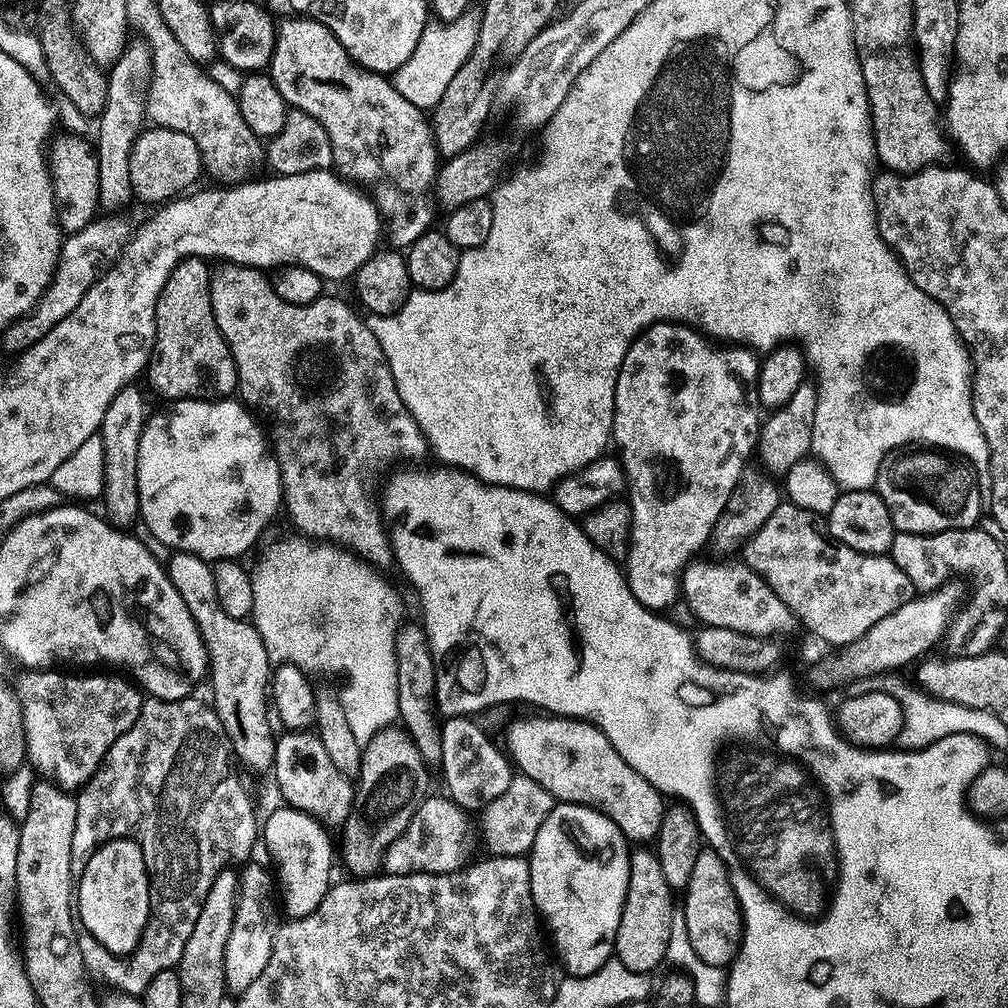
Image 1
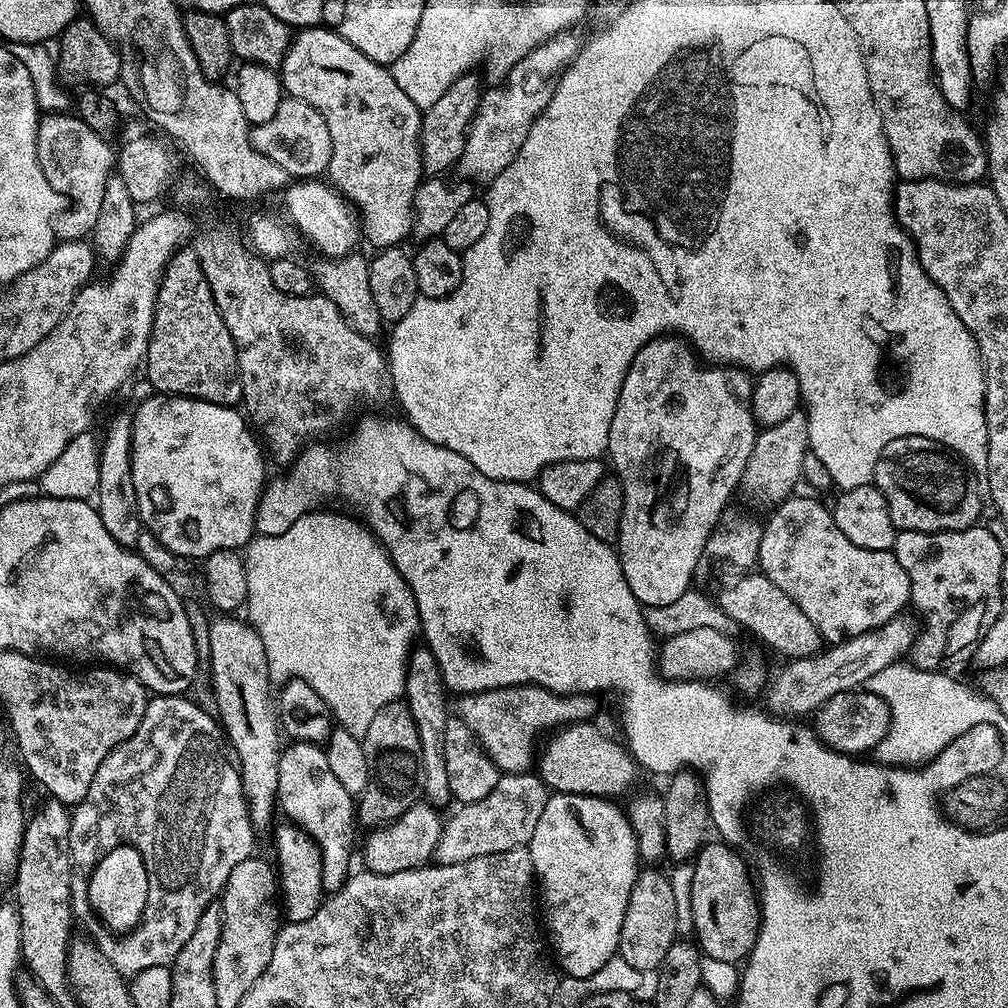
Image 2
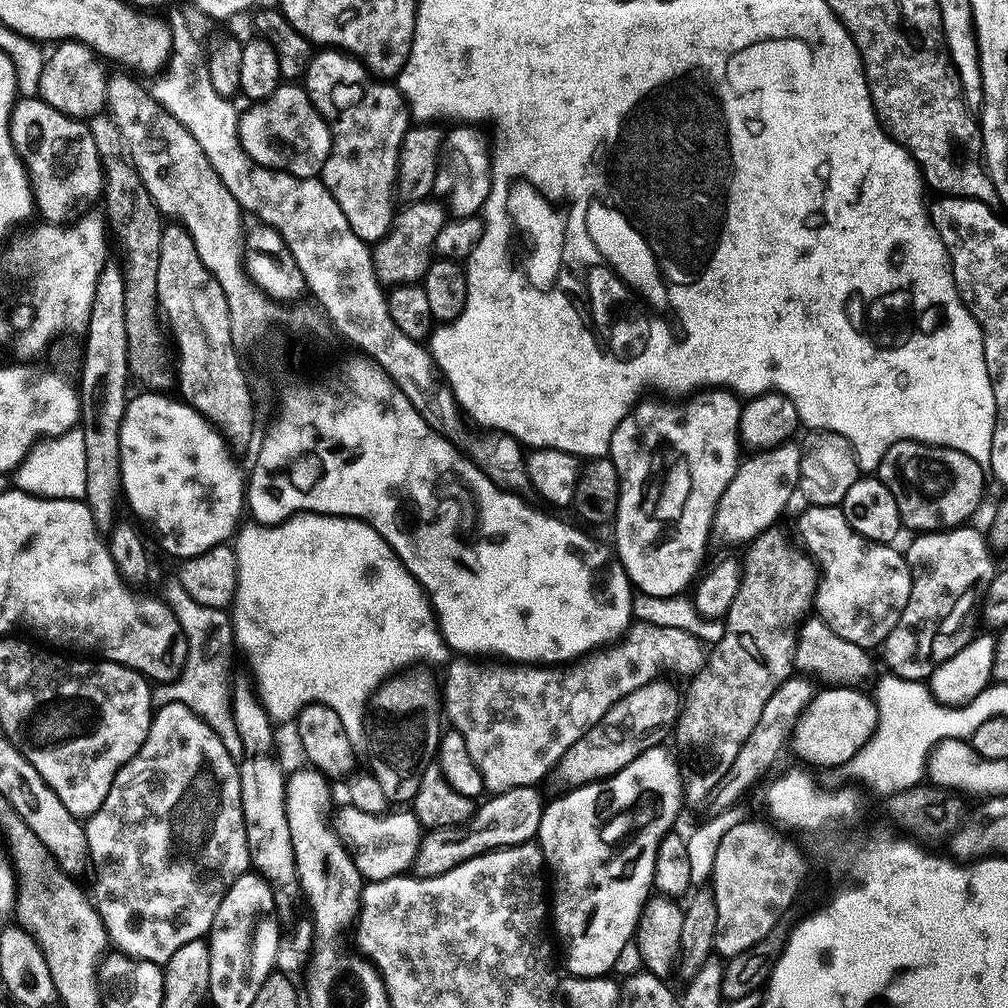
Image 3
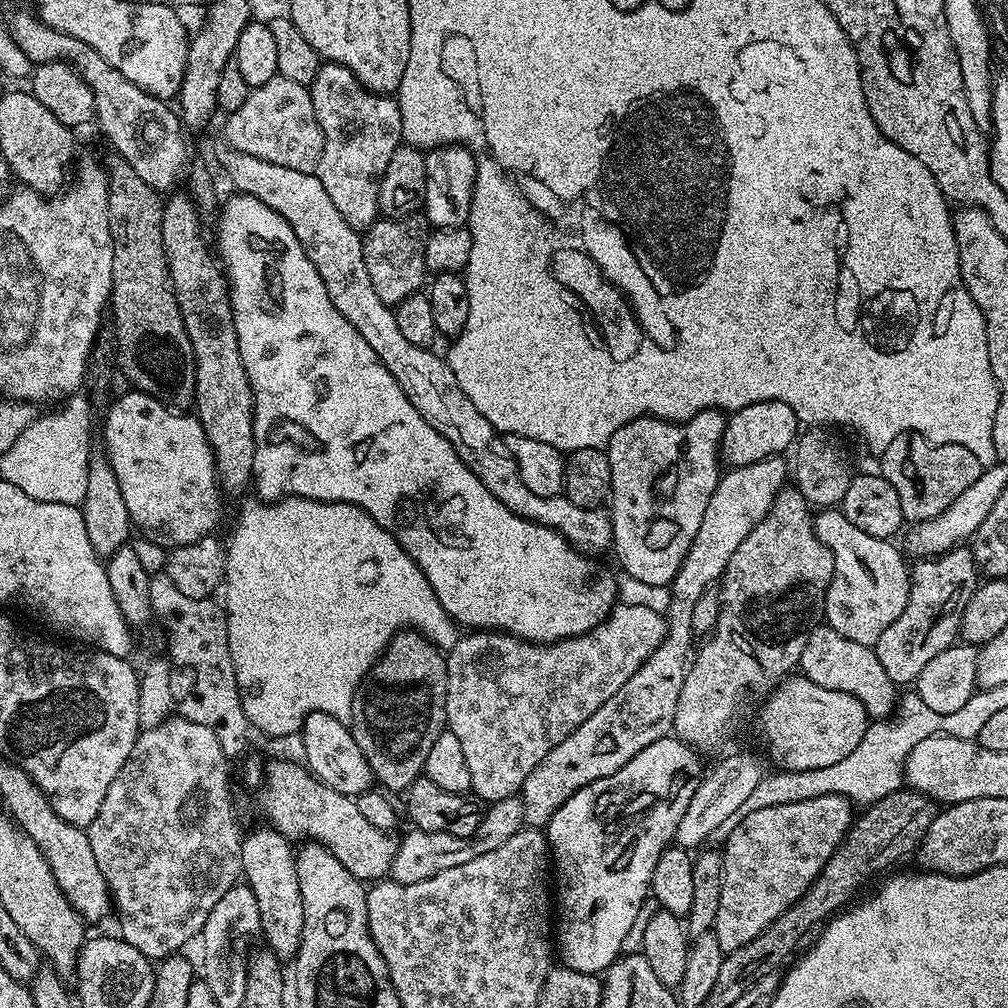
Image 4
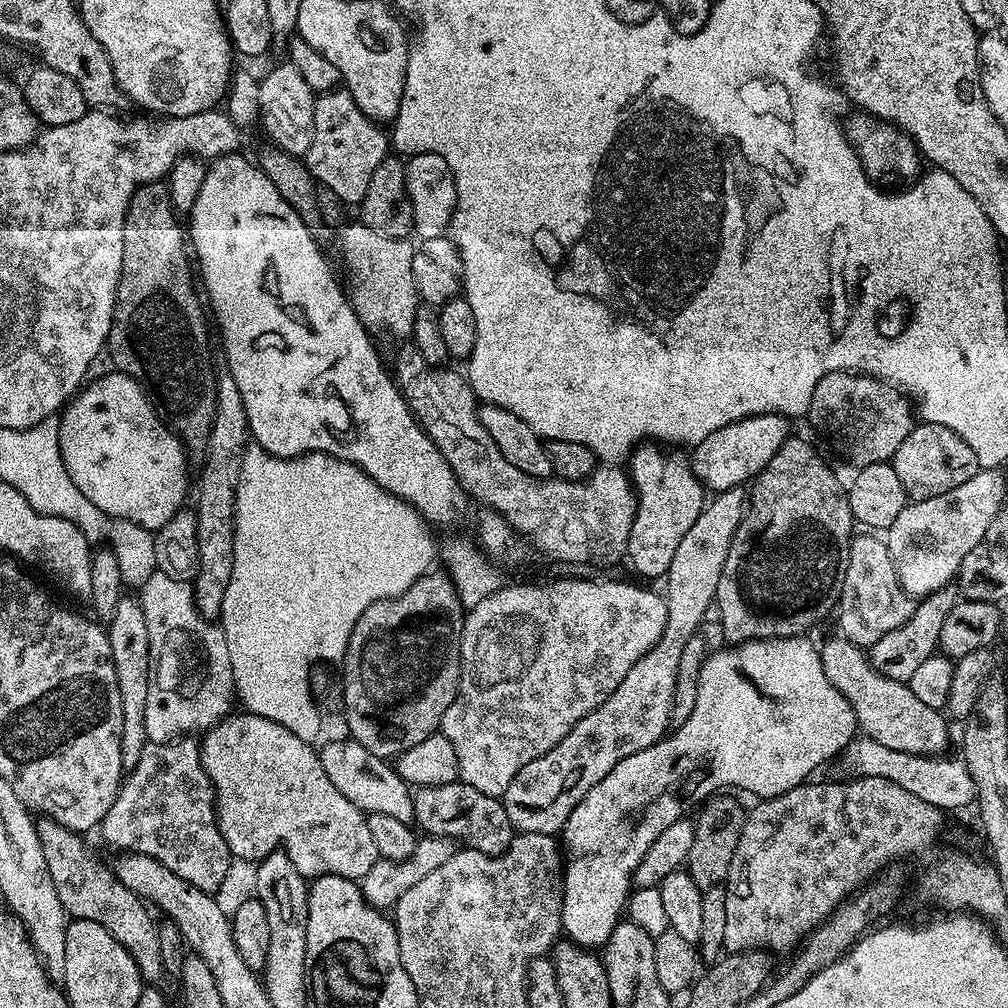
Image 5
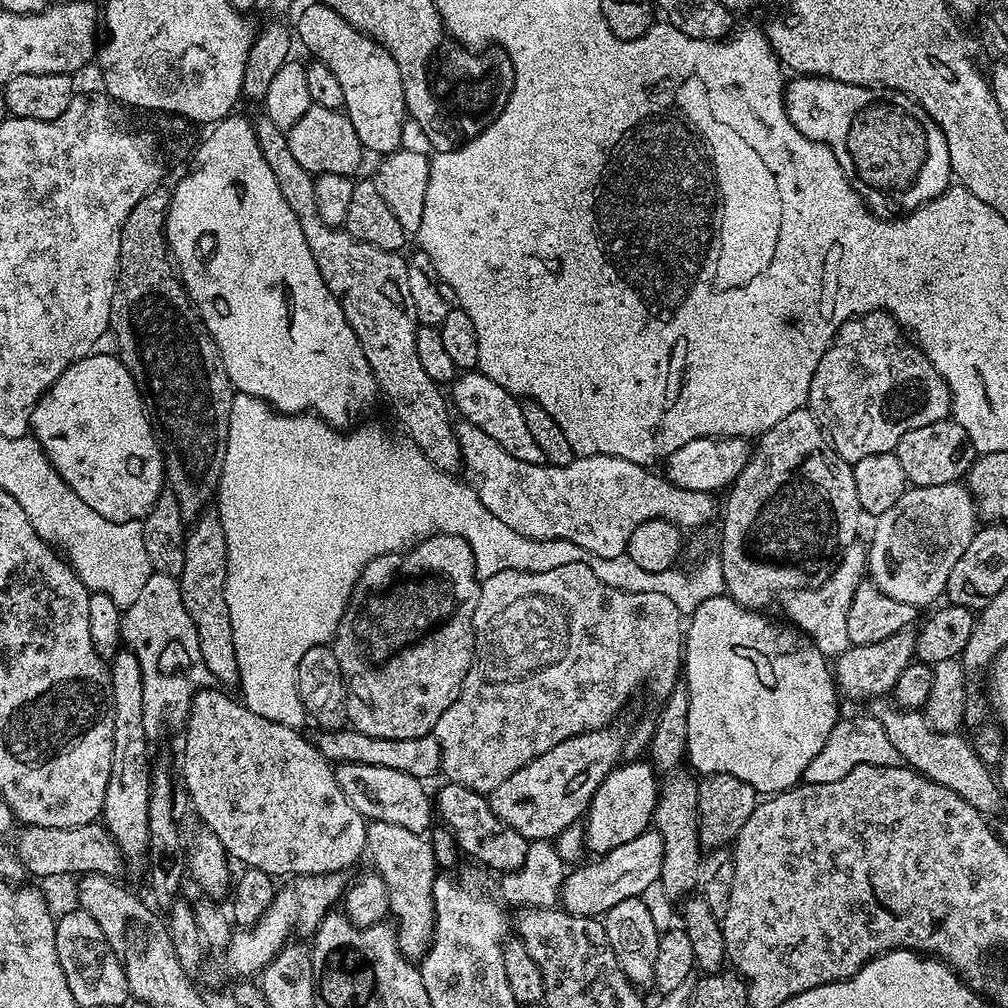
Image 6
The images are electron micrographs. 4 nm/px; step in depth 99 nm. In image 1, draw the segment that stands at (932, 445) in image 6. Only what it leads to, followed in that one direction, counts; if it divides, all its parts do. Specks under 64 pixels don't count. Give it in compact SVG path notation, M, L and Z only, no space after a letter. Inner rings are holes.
M897 450L887 456L878 470L874 485L874 490L880 495L882 502L886 502L893 529L896 532L945 532L977 527L982 489L971 467L963 459L953 458L940 450L912 451L916 450Z

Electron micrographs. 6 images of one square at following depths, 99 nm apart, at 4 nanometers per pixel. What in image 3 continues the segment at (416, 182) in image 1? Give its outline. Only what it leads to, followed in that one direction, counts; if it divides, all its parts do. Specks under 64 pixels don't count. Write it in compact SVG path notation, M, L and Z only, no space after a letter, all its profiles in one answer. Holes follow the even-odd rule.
M320 50L308 62L302 86L322 114L332 135L332 149L324 163L322 179L334 194L350 230L372 246L392 229L398 211L396 171L400 166L402 138L410 127L404 95L395 83L377 78L343 50Z

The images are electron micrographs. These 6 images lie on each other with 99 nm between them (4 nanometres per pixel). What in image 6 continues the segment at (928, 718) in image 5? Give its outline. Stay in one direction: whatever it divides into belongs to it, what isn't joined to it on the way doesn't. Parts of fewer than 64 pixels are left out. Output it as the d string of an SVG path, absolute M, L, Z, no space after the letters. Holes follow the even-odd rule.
M889 704L875 709L874 715L878 722L882 722L886 734L890 737L890 743L894 750L898 750L901 761L907 767L913 768L927 780L933 780L954 790L954 794L966 798L966 802L970 802L970 806L974 806L982 814L999 810L1002 793L997 777L993 769L983 764L978 754L974 754L971 743L965 737L963 740L963 735L934 730L924 717L923 711L905 710Z

